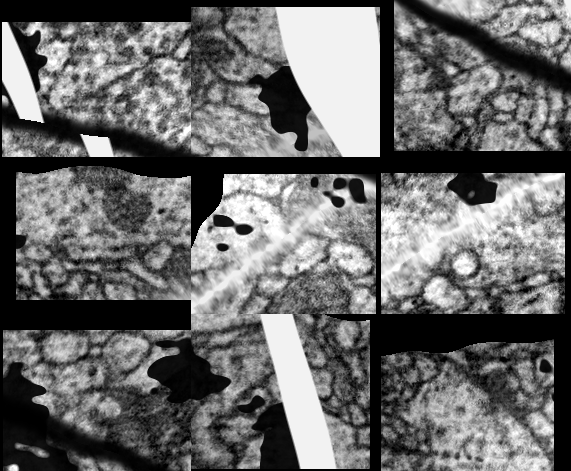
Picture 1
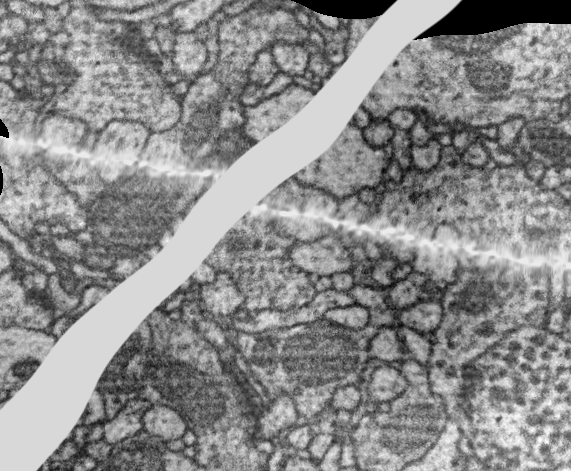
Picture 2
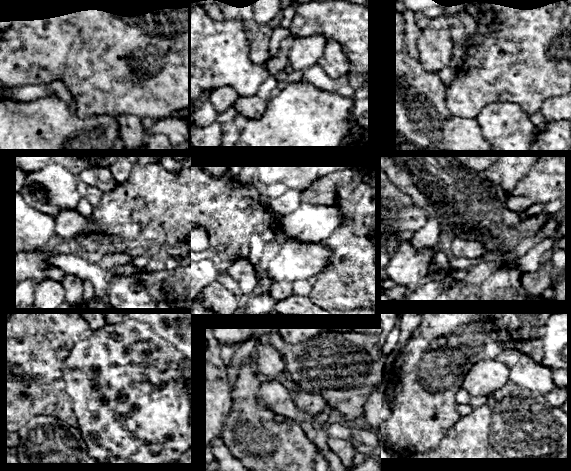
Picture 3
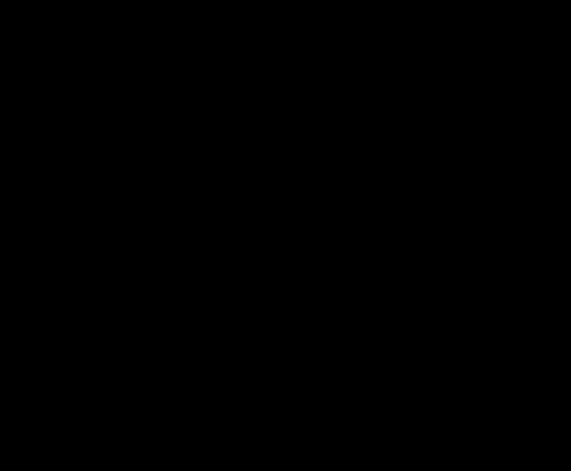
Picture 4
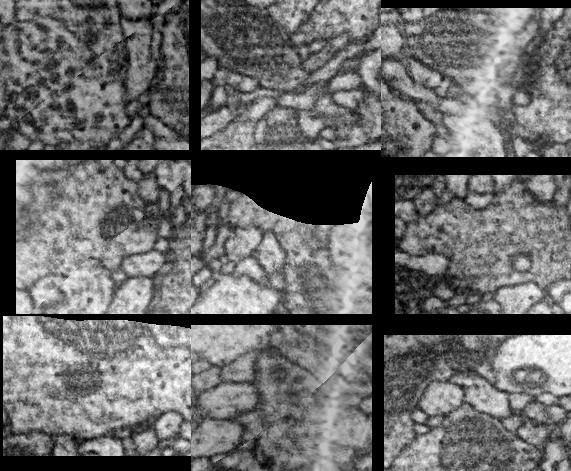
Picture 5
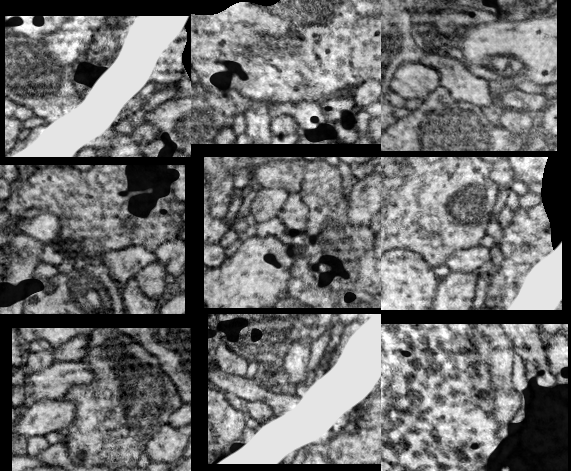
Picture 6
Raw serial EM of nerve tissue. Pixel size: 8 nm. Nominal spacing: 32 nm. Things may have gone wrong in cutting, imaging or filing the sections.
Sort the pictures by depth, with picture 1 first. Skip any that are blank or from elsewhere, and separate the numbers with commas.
1, 2, 3, 5, 6

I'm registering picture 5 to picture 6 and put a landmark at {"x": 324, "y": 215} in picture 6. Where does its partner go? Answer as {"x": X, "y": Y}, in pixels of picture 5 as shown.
{"x": 303, "y": 259}

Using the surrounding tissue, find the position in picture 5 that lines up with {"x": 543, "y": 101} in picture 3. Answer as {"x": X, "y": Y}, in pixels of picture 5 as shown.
{"x": 123, "y": 258}

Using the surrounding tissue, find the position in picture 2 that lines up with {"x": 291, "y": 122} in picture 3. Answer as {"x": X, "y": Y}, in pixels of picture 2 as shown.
{"x": 341, "y": 153}

